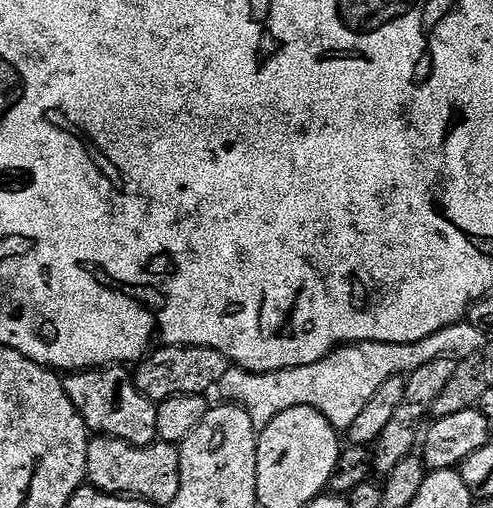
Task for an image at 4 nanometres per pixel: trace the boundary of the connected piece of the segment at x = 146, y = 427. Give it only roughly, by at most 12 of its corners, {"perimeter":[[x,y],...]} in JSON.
{"perimeter":[[123,366],[64,375],[88,430],[144,448],[156,401]]}

